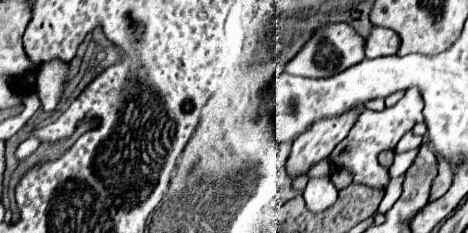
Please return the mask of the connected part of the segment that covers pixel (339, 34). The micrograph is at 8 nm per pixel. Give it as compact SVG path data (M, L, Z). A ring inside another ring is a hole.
M332 24L322 30L318 30L312 40L296 54L296 58L286 64L286 72L298 74L298 76L308 76L308 78L326 78L338 72L344 72L346 68L358 64L364 58L364 38L354 32L350 24Z

